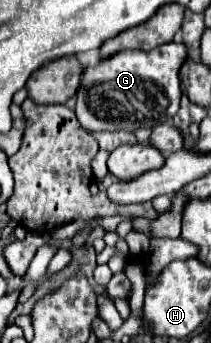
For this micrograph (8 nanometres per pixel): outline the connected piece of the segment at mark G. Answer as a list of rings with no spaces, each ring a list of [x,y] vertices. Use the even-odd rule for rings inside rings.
[[[164,44],[150,52],[124,50],[110,60],[100,62],[96,68],[86,68],[82,74],[80,90],[76,94],[76,116],[84,130],[126,130],[154,128],[168,122],[180,108],[180,80],[178,70],[188,56],[184,44]]]

